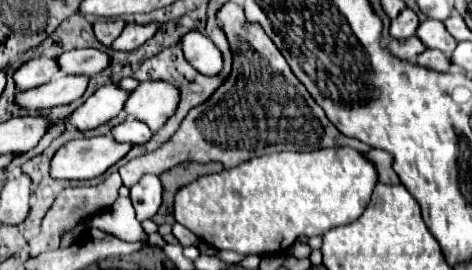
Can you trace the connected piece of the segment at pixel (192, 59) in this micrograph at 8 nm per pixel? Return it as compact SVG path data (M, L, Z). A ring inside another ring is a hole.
M191 30L181 38L185 60L201 74L219 74L223 58L217 46L199 30Z

